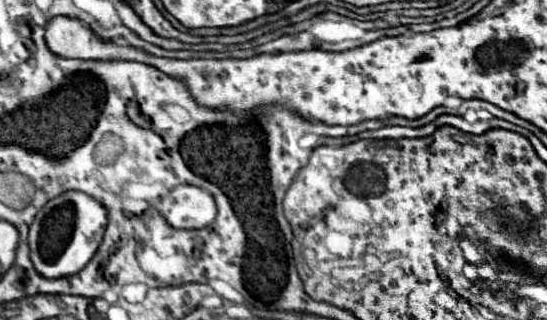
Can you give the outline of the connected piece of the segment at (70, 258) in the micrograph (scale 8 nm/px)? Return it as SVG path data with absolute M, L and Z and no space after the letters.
M68 190L48 200L46 206L36 214L28 234L30 258L38 274L42 274L44 278L62 278L80 272L98 250L106 224L108 224L106 206L86 192Z

